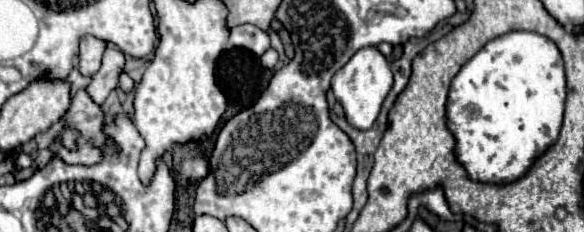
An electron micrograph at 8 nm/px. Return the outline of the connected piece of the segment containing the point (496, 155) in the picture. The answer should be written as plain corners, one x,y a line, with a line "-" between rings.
511,31
489,41
451,83
447,121
457,139
457,159
469,177
485,183
519,179
557,141
565,107
565,73
559,47
531,31

